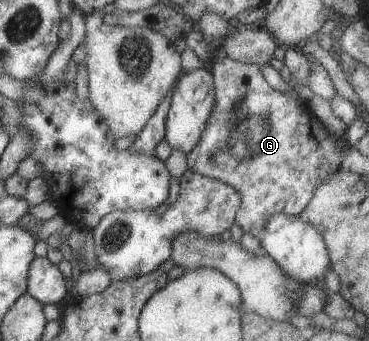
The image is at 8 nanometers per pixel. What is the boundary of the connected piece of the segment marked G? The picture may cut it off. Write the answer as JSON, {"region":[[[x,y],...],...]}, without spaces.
{"region":[[[226,57],[213,64],[212,75],[216,92],[215,102],[200,142],[187,154],[188,169],[237,189],[242,203],[237,210],[235,223],[242,228],[244,234],[261,240],[264,226],[271,215],[304,214],[304,208],[313,198],[316,188],[332,170],[339,167],[343,150],[353,147],[349,145],[345,136],[336,139],[326,131],[312,110],[303,102],[292,95],[275,90],[255,63],[240,63]]]}

